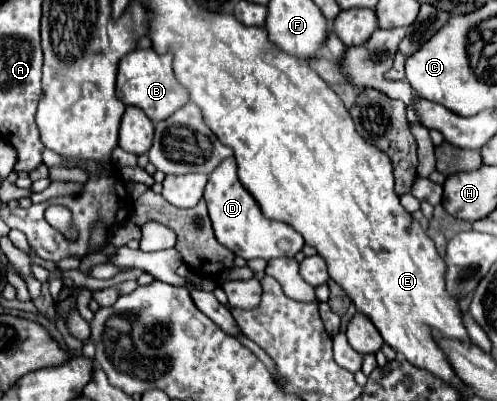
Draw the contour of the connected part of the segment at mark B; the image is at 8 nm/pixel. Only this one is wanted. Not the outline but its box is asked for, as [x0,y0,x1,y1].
[117,49,189,121]

